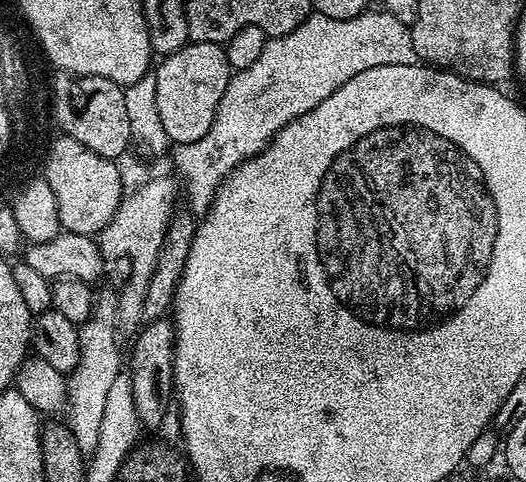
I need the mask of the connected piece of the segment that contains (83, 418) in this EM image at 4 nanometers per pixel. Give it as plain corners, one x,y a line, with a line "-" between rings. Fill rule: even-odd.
107,289
95,299
95,311
79,331
79,358
77,367
66,374
67,383
67,416
73,439
77,439
77,447
81,447
81,455
89,459
97,451
97,442
101,439
101,422
105,412
105,402
113,379
125,365
125,357
119,354
119,337
115,334
119,298
116,290

